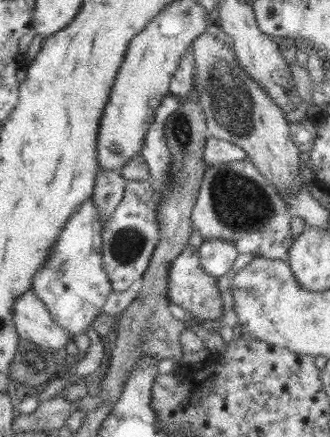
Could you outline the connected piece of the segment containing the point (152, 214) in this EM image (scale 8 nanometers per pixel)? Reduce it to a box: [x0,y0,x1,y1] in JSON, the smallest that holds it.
[101,179,161,292]

